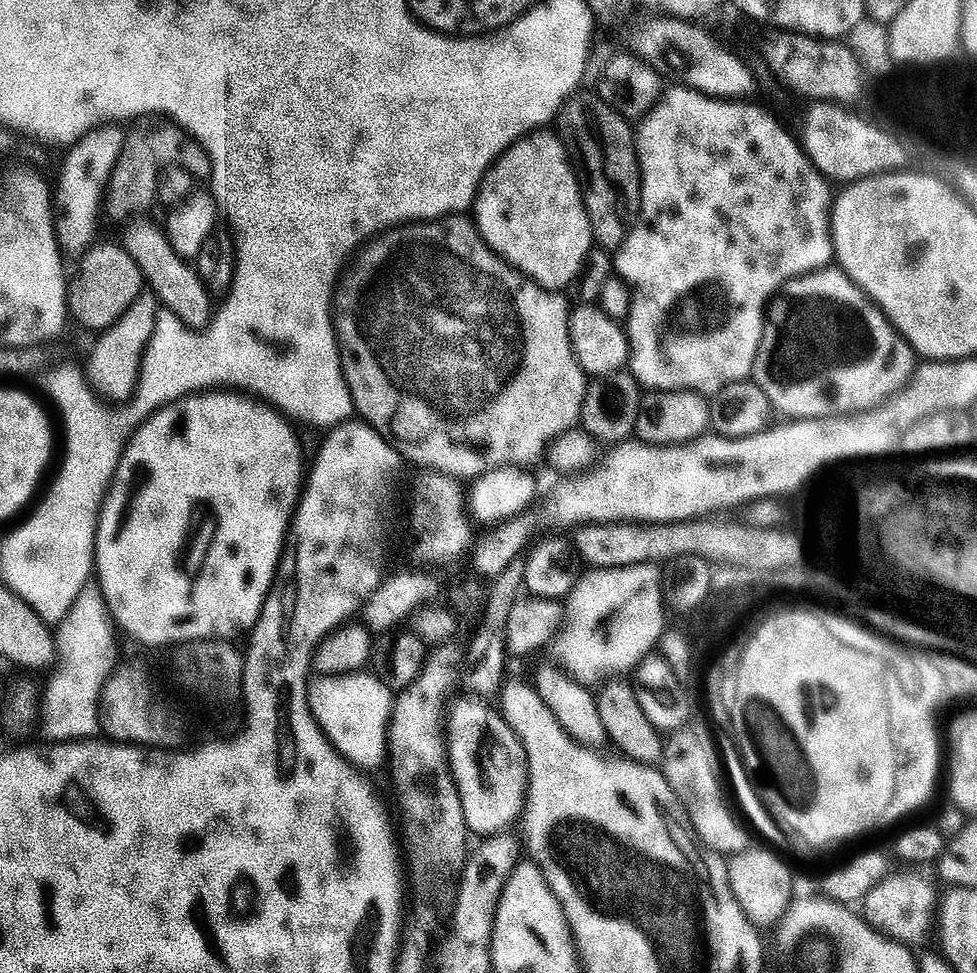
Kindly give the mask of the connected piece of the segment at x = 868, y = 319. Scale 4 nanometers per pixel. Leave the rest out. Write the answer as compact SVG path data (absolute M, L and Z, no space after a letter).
M829 266L819 272L809 272L806 276L799 276L797 280L790 281L790 283L784 285L782 294L777 295L775 299L769 303L764 321L764 337L762 338L760 349L756 355L756 364L752 367L752 376L757 386L766 394L766 398L770 398L773 409L775 409L779 415L780 412L784 415L781 417L791 418L793 421L810 420L819 422L829 418L839 418L849 414L864 414L869 410L876 410L876 407L878 407L884 399L883 404L889 398L895 397L896 394L904 388L908 380L911 379L917 365L917 353L913 352L912 345L897 332L891 320L868 299L865 292L839 267Z

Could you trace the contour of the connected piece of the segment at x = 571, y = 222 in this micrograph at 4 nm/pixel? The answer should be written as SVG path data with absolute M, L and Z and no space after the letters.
M537 130L516 141L488 169L480 184L480 191L476 193L474 223L493 252L497 252L505 262L530 277L534 283L549 290L568 290L575 285L576 275L582 270L594 241L576 169L568 158L564 141L555 131L548 131L552 130Z

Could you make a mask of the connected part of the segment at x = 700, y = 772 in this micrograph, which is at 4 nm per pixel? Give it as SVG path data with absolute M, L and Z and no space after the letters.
M689 722L665 739L662 771L674 794L678 794L680 804L690 818L692 829L707 848L728 858L748 849L749 829L736 821L737 813L732 813L724 801L724 792L720 789L722 760L720 764L719 758L716 757L716 748L712 745L712 736L702 725Z

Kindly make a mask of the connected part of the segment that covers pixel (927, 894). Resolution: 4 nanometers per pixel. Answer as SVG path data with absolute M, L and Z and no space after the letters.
M904 870L908 872L893 871L884 877L884 881L862 902L862 915L876 931L883 936L897 942L912 946L915 940L920 939L930 924L930 914L937 909L938 892L936 888L924 876L919 876L919 871Z

